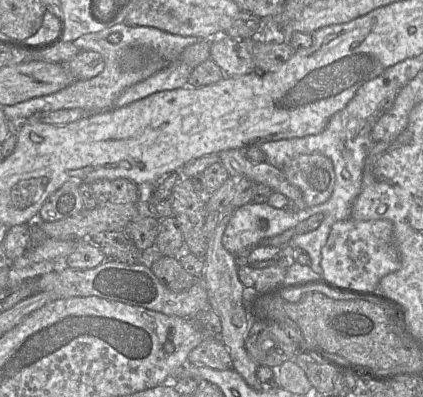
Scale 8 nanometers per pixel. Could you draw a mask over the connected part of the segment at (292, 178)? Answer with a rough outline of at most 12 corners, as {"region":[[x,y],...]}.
{"region":[[323,154],[294,157],[281,171],[306,207],[333,192],[333,163]]}

